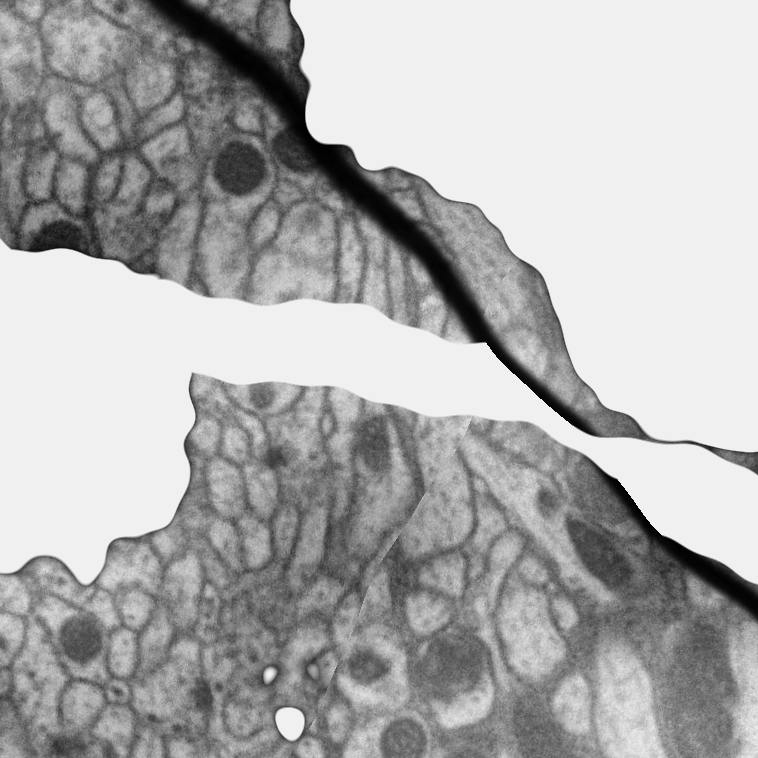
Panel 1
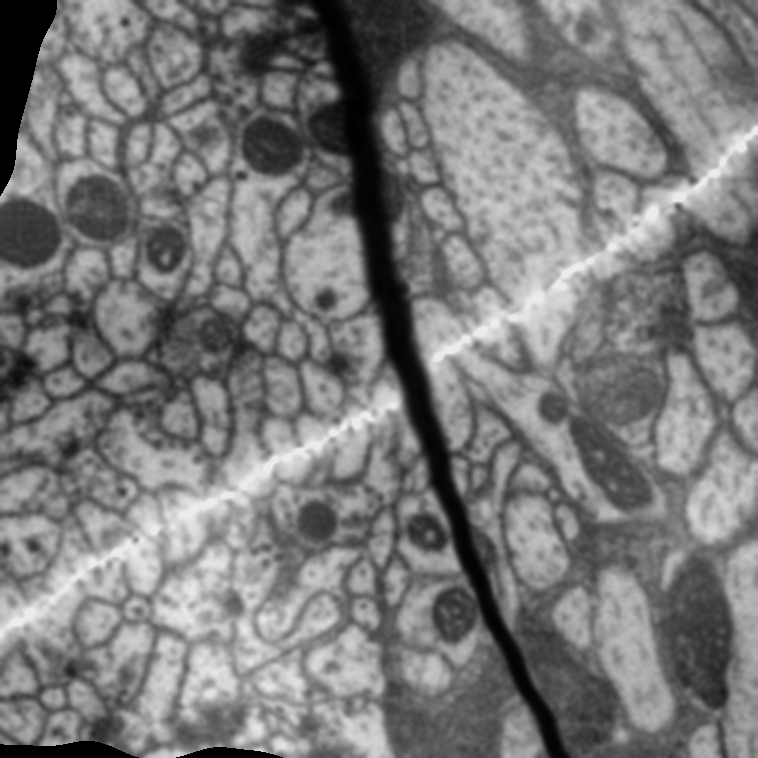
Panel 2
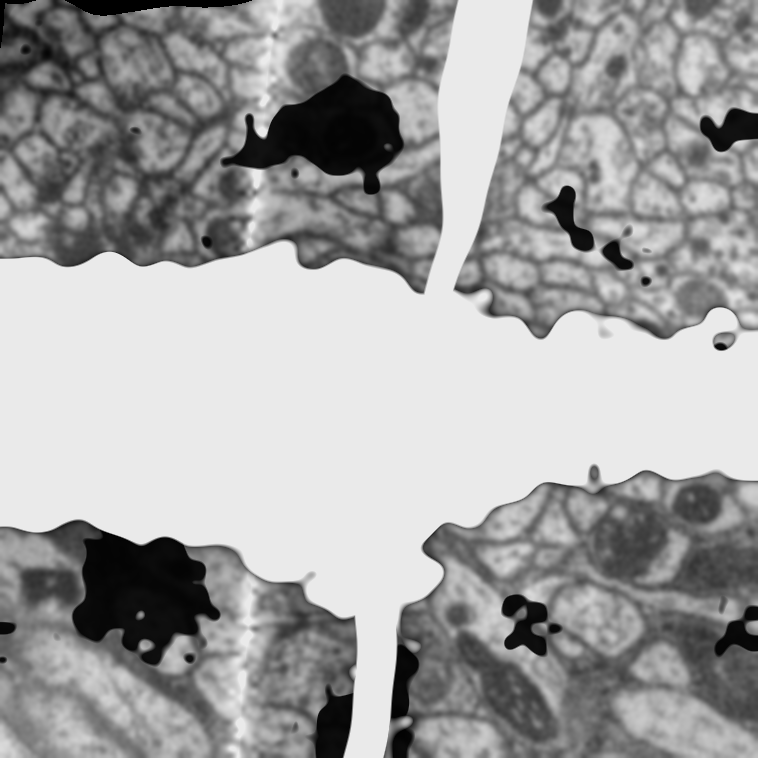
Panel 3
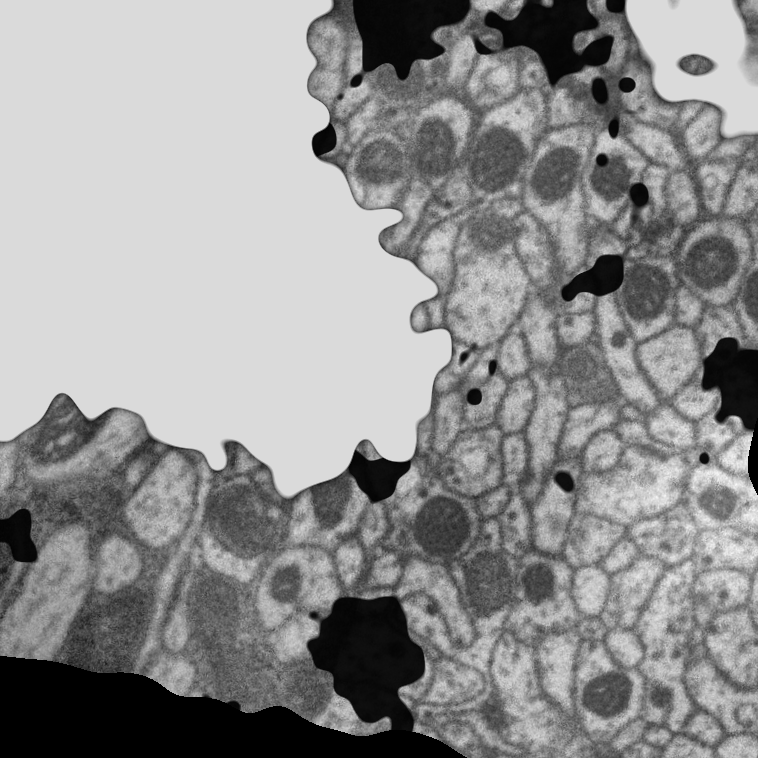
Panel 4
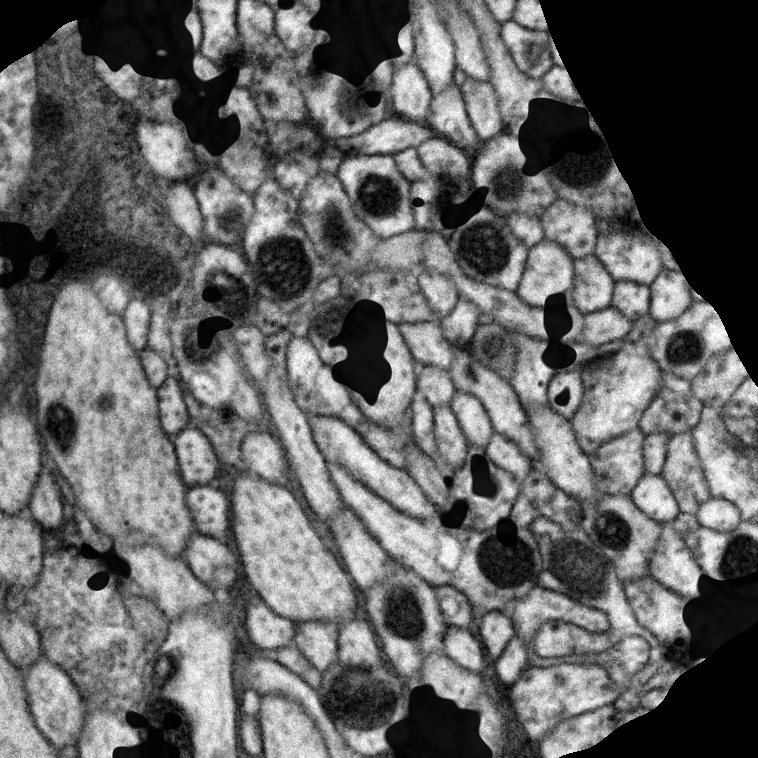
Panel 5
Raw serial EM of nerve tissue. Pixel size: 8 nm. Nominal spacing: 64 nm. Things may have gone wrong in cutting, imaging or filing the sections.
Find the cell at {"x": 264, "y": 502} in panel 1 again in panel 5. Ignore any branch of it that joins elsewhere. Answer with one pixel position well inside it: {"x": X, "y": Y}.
{"x": 452, "y": 446}

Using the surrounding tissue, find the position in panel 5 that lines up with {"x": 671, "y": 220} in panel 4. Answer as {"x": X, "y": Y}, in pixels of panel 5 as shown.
{"x": 451, "y": 181}

